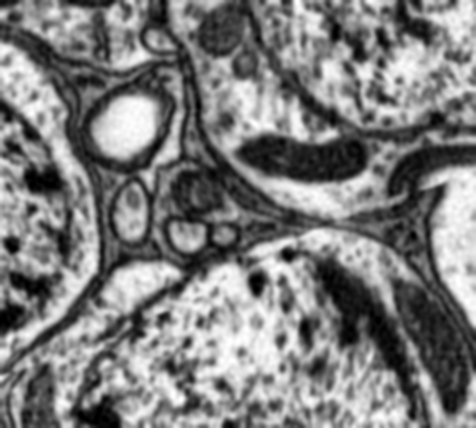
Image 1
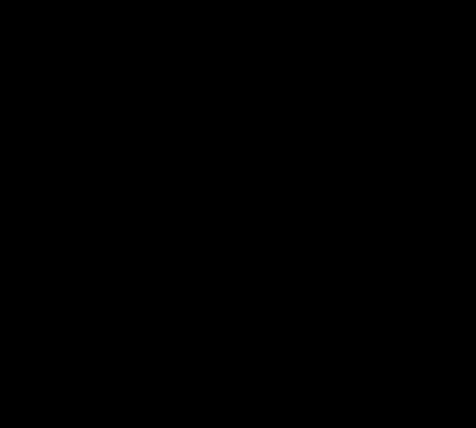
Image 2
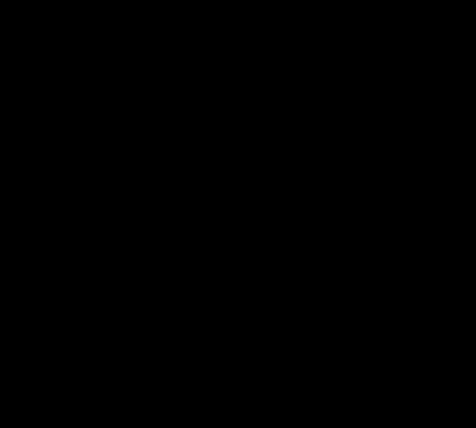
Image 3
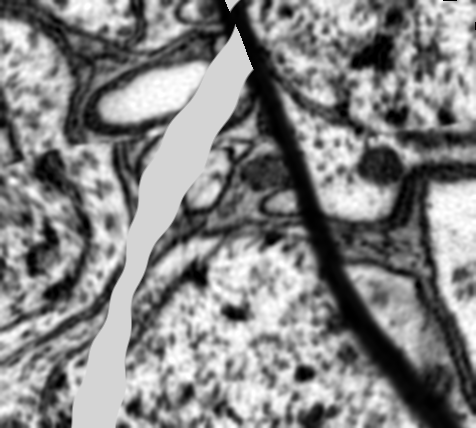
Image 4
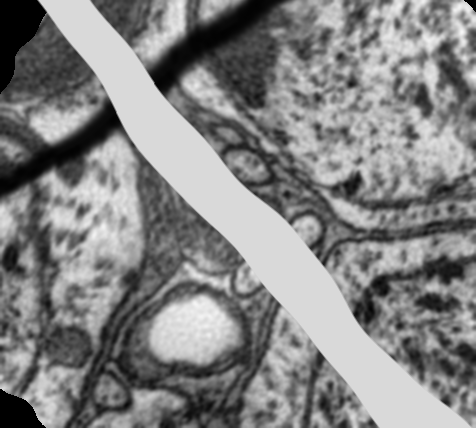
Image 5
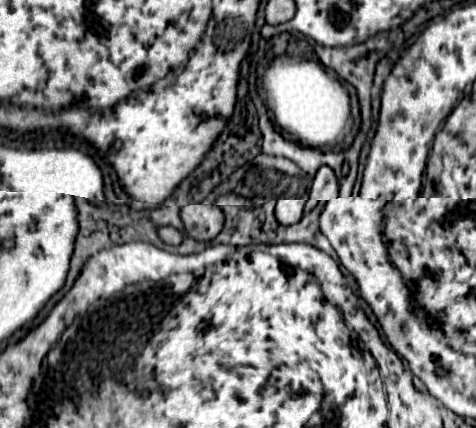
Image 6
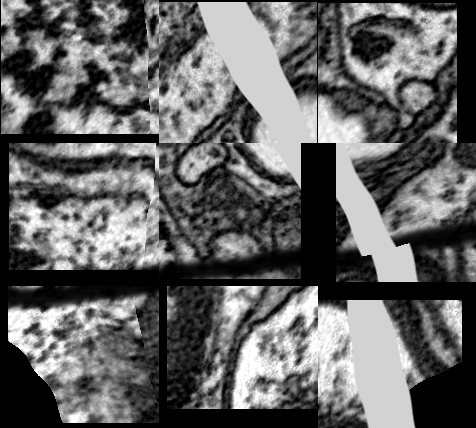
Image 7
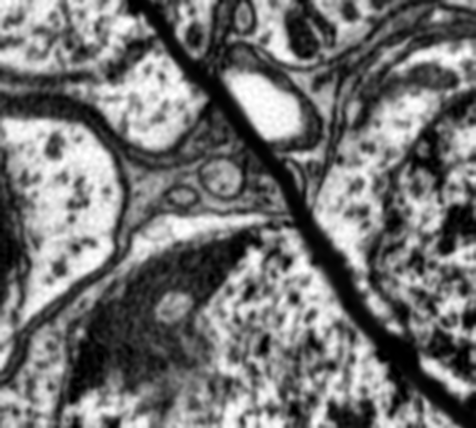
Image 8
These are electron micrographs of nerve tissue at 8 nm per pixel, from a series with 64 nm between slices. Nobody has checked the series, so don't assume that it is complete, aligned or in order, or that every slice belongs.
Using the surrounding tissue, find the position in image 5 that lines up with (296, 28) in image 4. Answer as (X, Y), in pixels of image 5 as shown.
(4, 332)

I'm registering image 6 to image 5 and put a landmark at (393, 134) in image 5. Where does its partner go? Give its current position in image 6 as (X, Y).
(293, 345)

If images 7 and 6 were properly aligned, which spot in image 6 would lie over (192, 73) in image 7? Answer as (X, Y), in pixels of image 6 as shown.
(403, 181)

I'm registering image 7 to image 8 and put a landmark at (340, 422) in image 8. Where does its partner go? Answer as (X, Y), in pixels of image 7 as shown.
(20, 264)

